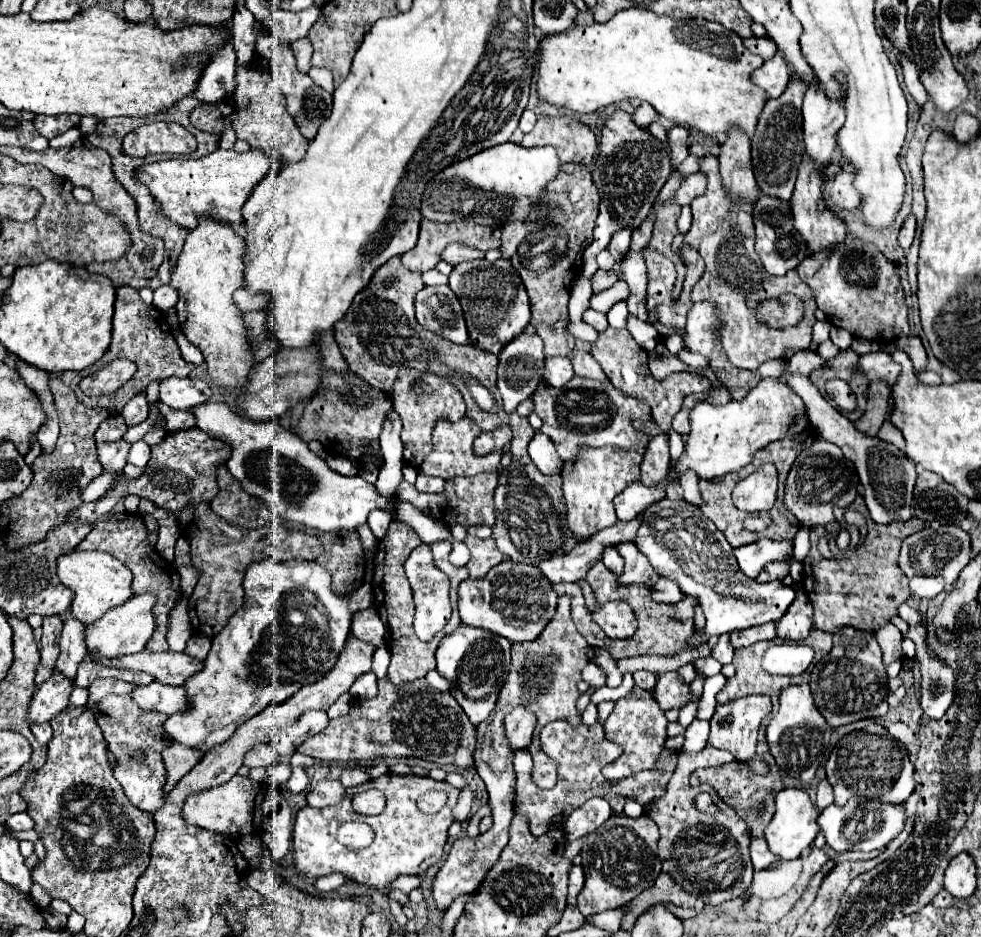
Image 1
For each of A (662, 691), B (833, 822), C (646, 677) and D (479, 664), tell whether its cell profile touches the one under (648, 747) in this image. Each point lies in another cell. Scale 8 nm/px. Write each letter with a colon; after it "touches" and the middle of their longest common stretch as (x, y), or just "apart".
A: touches (657, 702)
B: apart
C: touches (643, 688)
D: apart

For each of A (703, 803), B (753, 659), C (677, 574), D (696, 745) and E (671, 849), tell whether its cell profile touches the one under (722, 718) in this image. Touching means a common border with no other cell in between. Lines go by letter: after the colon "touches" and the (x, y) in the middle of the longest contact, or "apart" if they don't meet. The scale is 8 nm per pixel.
A: apart
B: touches (745, 696)
C: apart
D: touches (709, 731)
E: touches (723, 749)

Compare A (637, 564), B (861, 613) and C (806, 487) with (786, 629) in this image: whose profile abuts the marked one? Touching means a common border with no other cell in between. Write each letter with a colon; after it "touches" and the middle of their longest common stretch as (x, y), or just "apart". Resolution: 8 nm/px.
A: apart
B: touches (811, 607)
C: apart

